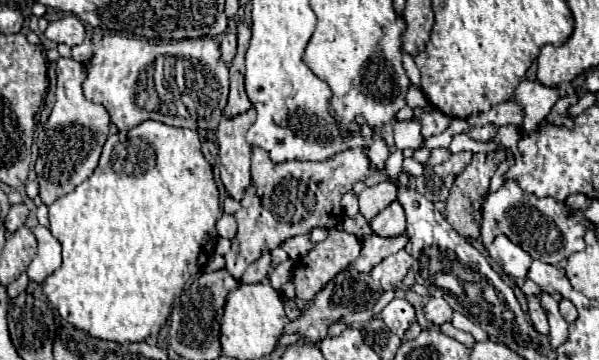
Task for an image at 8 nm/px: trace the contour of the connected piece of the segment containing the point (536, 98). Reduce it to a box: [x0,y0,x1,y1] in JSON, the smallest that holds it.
[514,80,560,132]

